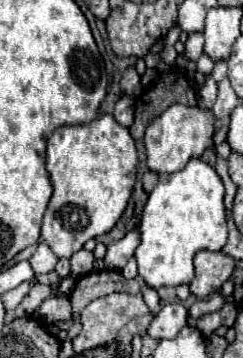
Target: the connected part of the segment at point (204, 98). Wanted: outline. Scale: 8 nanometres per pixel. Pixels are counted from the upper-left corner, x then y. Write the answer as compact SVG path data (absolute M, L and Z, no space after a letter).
M208 76L206 82L204 82L204 86L200 88L198 104L200 104L202 108L210 108L210 106L214 104L216 96L218 96L218 84L216 84L216 80L214 80L212 76Z

